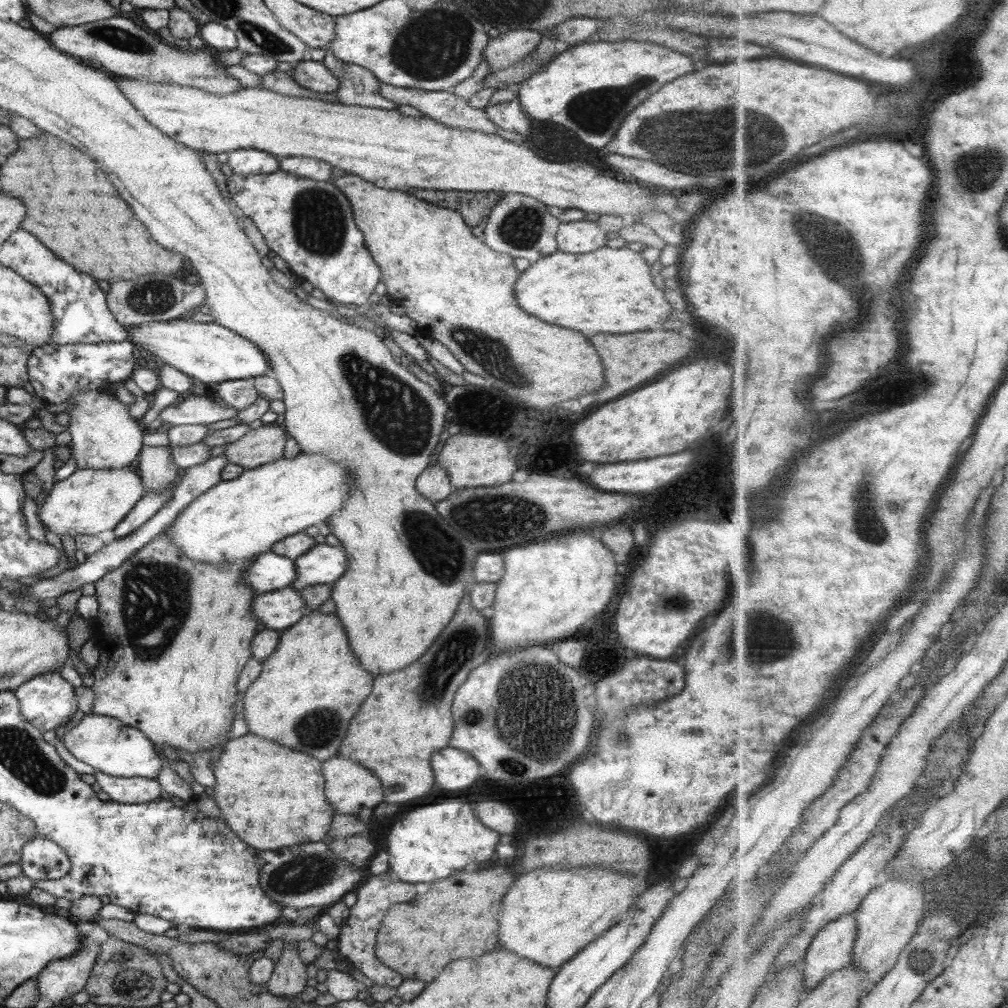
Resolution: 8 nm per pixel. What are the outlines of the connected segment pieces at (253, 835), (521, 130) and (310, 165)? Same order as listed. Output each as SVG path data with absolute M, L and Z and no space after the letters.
M248 733L226 742L213 773L216 784L214 800L221 810L221 818L244 840L257 850L278 850L287 846L326 840L336 812L324 795L322 762L316 758L284 748L277 742Z
M518 98L511 102L501 102L494 104L494 106L488 106L483 112L496 126L500 126L504 130L514 130L522 136L528 136L528 132L530 132L530 120L520 108Z
M305 156L277 157L277 159L280 170L289 174L314 181L330 182L334 178L332 175L333 167L328 162L322 162L320 159Z

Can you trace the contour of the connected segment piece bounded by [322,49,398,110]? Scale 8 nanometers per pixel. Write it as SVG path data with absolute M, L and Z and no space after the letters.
M323 49L323 64L338 78L338 88L334 92L337 102L345 106L364 106L367 108L392 110L397 105L379 96L380 81L374 74L362 66L345 64Z

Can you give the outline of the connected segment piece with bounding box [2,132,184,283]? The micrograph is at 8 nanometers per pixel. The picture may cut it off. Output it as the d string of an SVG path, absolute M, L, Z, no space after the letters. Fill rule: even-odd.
M48 132L18 142L18 152L2 166L2 192L22 196L28 214L22 228L36 234L58 258L96 280L118 282L146 274L181 276L184 257L168 252L148 234L132 208L116 194L116 188L88 154L60 142ZM60 212L60 214L54 214ZM56 228L56 230L46 230Z

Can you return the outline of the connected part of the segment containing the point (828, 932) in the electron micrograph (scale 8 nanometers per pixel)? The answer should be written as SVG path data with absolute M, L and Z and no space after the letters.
M851 914L840 916L819 932L805 958L808 993L838 970L852 965L859 936L858 918Z

